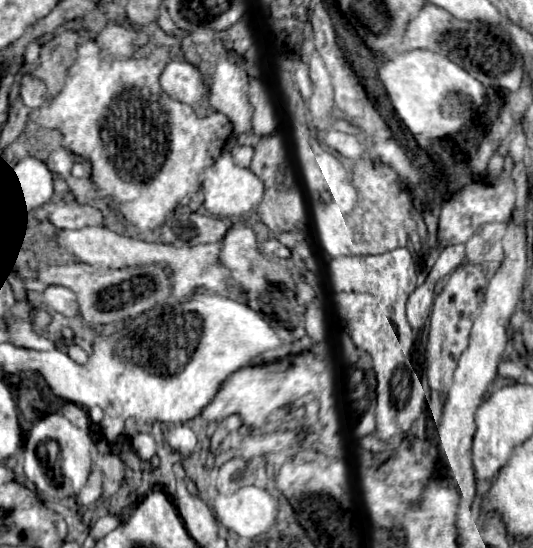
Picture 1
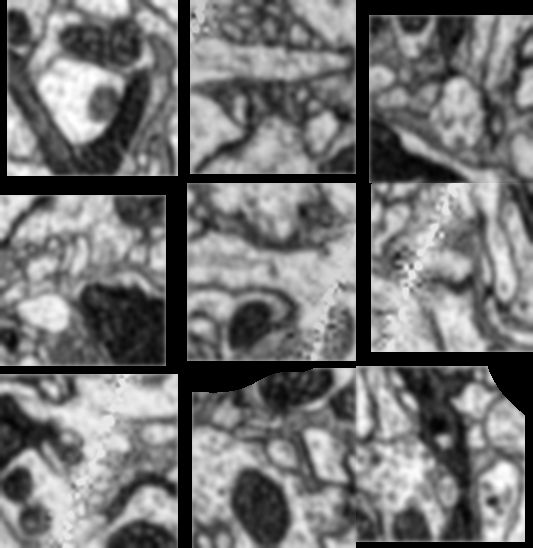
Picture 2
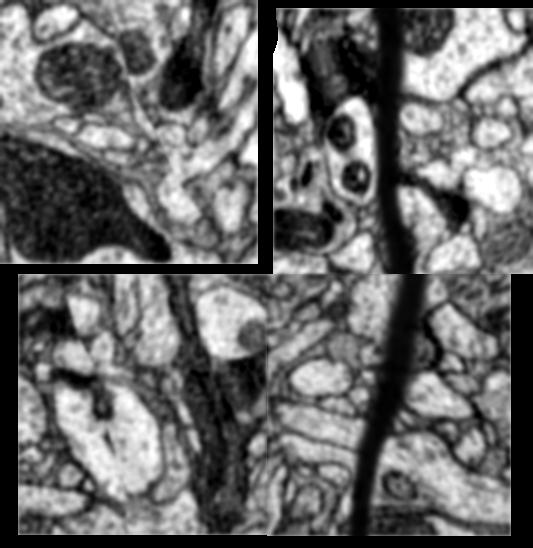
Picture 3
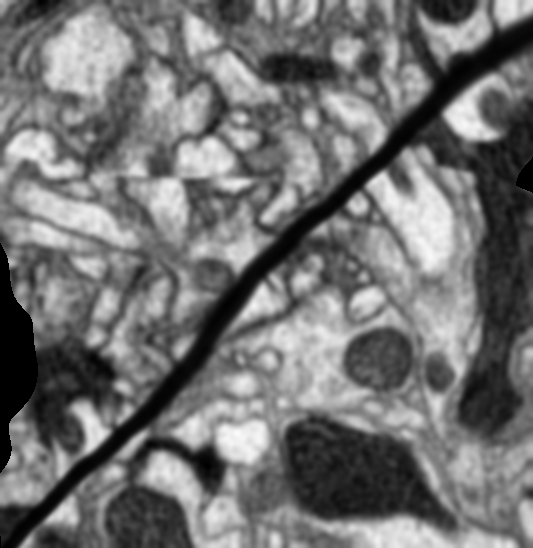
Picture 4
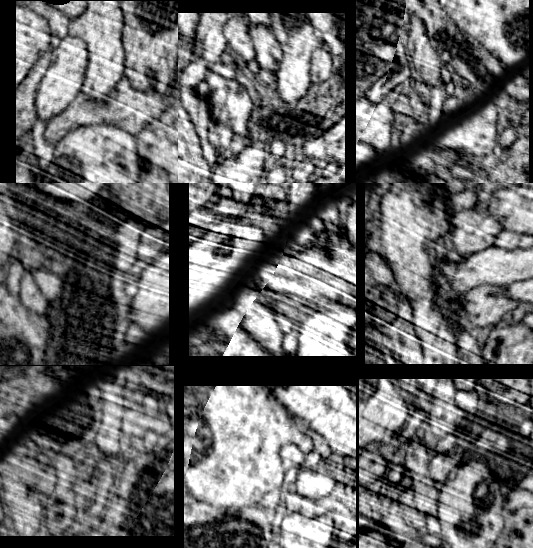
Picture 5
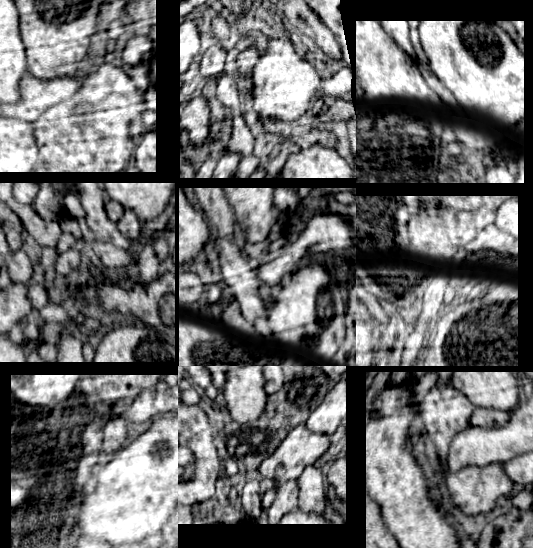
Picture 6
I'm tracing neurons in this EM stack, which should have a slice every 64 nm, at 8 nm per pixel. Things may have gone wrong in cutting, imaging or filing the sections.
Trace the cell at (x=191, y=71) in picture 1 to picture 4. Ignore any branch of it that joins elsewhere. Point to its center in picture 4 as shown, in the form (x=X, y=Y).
(x=156, y=36)

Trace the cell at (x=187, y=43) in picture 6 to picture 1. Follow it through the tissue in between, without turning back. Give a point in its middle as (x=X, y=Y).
(x=230, y=91)

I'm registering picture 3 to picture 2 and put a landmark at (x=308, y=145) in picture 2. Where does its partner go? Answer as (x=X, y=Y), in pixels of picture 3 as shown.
(x=33, y=34)

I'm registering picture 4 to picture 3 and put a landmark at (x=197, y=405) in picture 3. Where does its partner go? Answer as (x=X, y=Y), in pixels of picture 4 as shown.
(x=488, y=194)

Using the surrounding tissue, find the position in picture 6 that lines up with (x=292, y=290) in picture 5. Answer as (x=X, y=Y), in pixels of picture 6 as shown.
(x=94, y=308)

